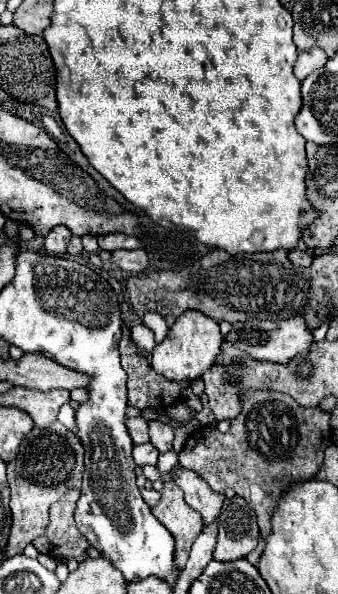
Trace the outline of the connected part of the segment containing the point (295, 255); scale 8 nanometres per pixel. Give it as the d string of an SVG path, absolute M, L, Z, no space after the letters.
M291 250L291 252L289 252L289 260L291 260L293 264L297 264L297 266L311 266L313 256L307 254L307 252L301 252L301 250Z

